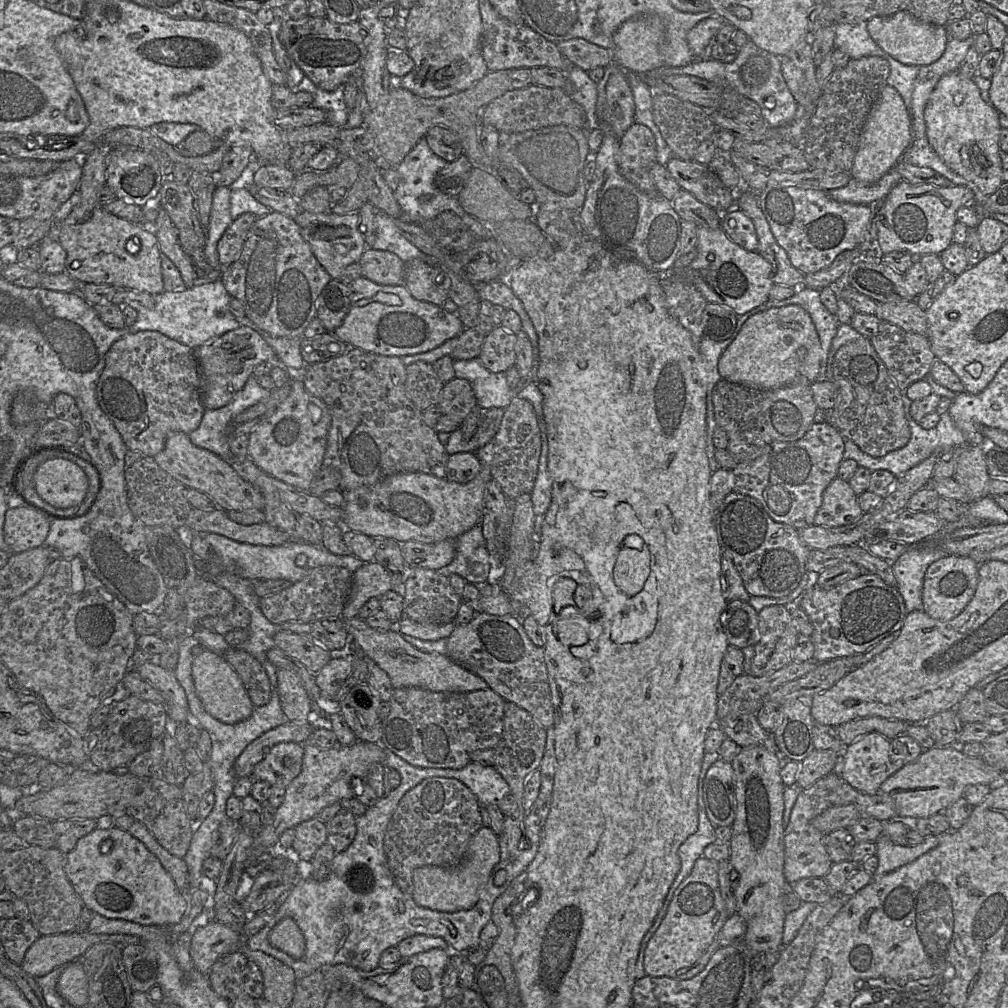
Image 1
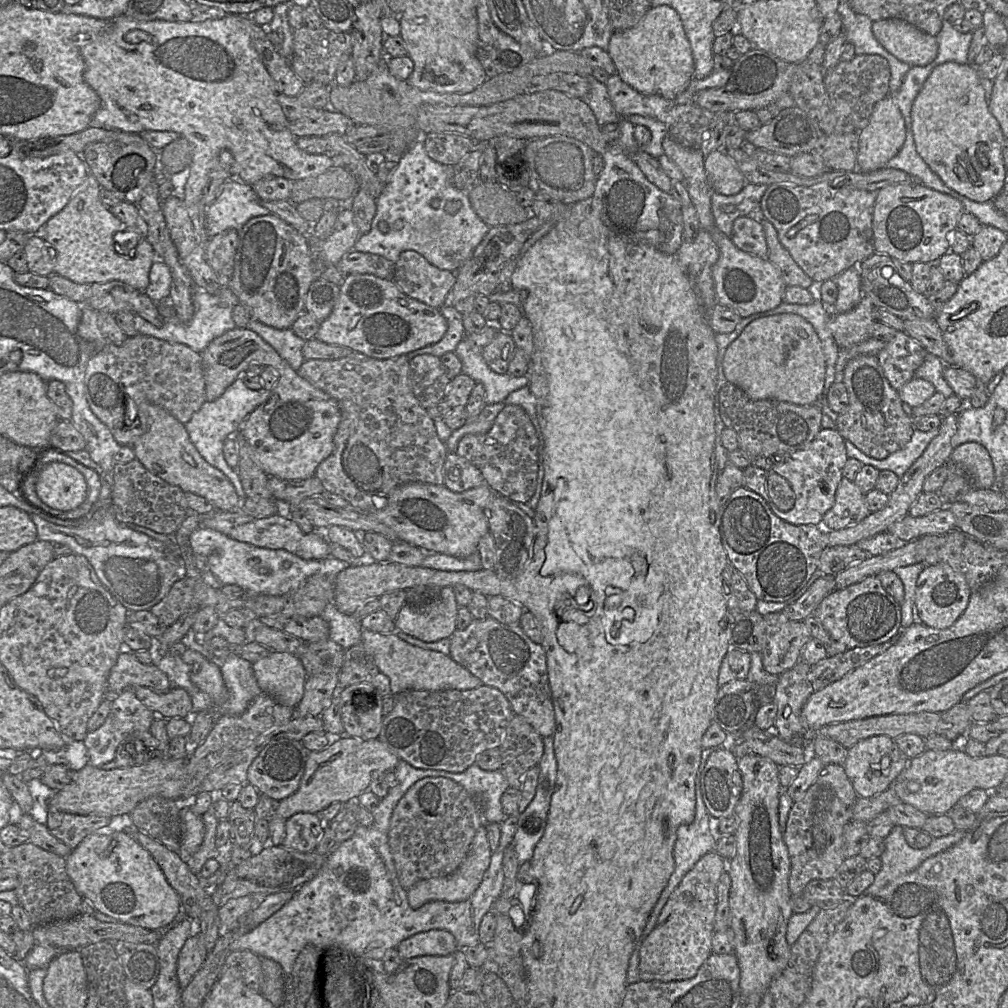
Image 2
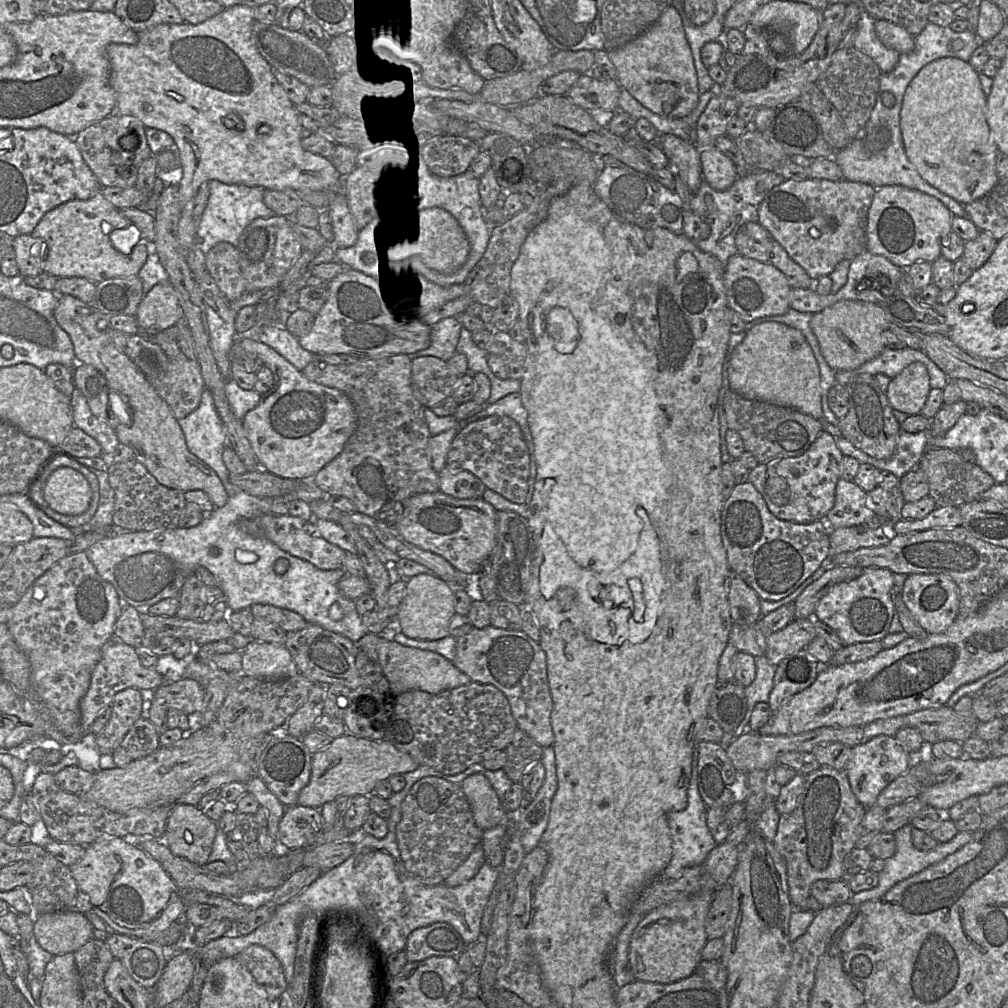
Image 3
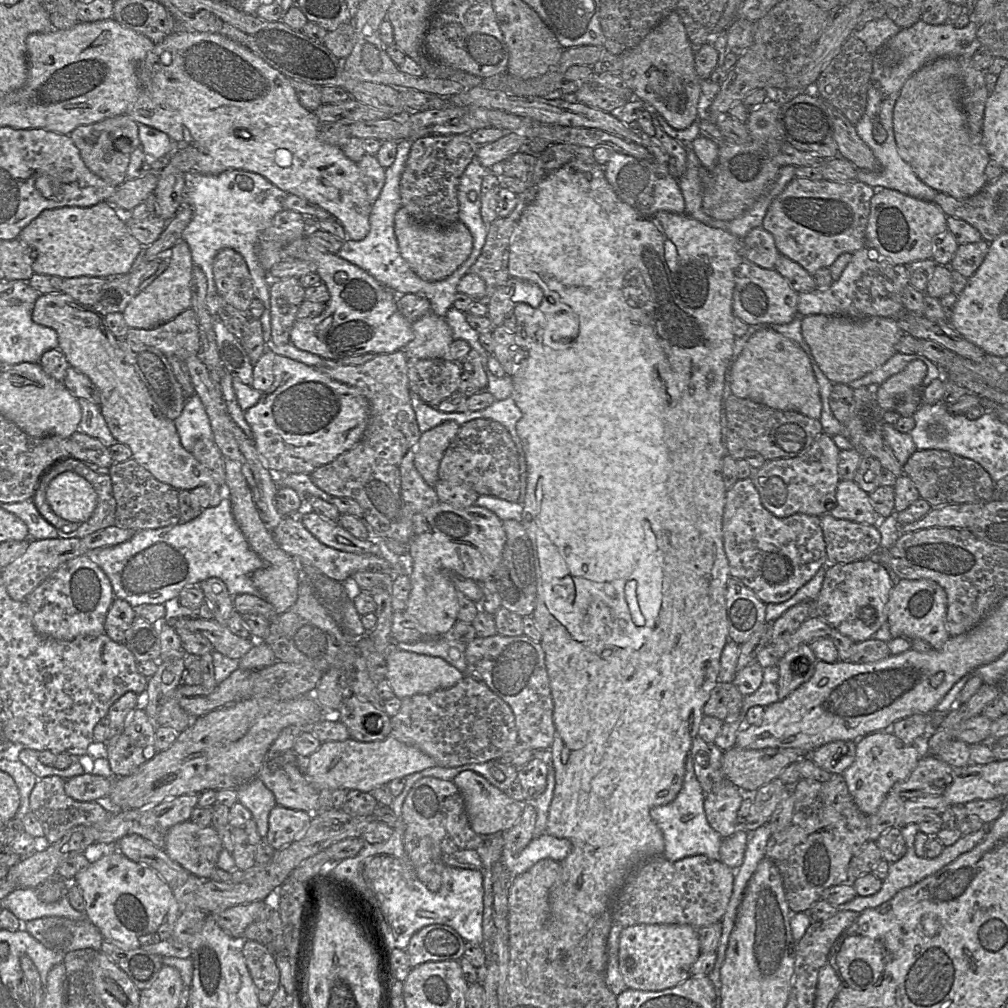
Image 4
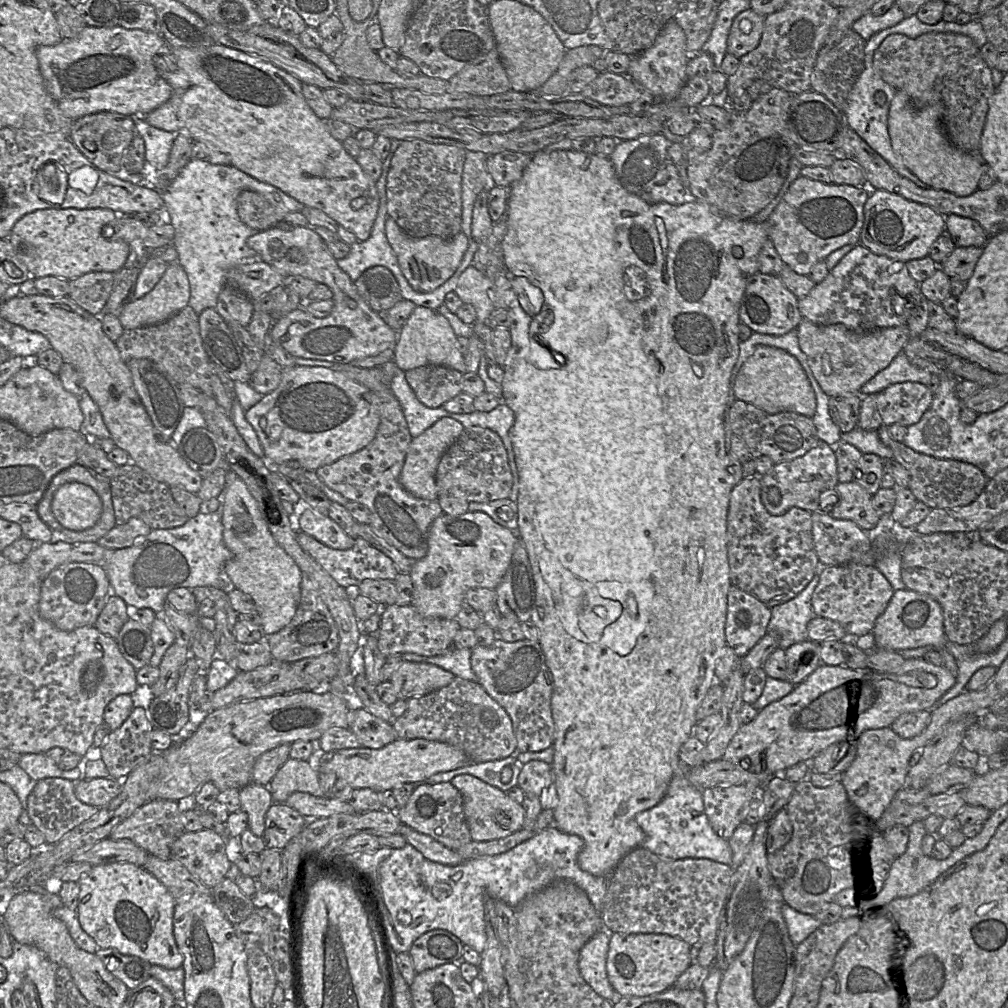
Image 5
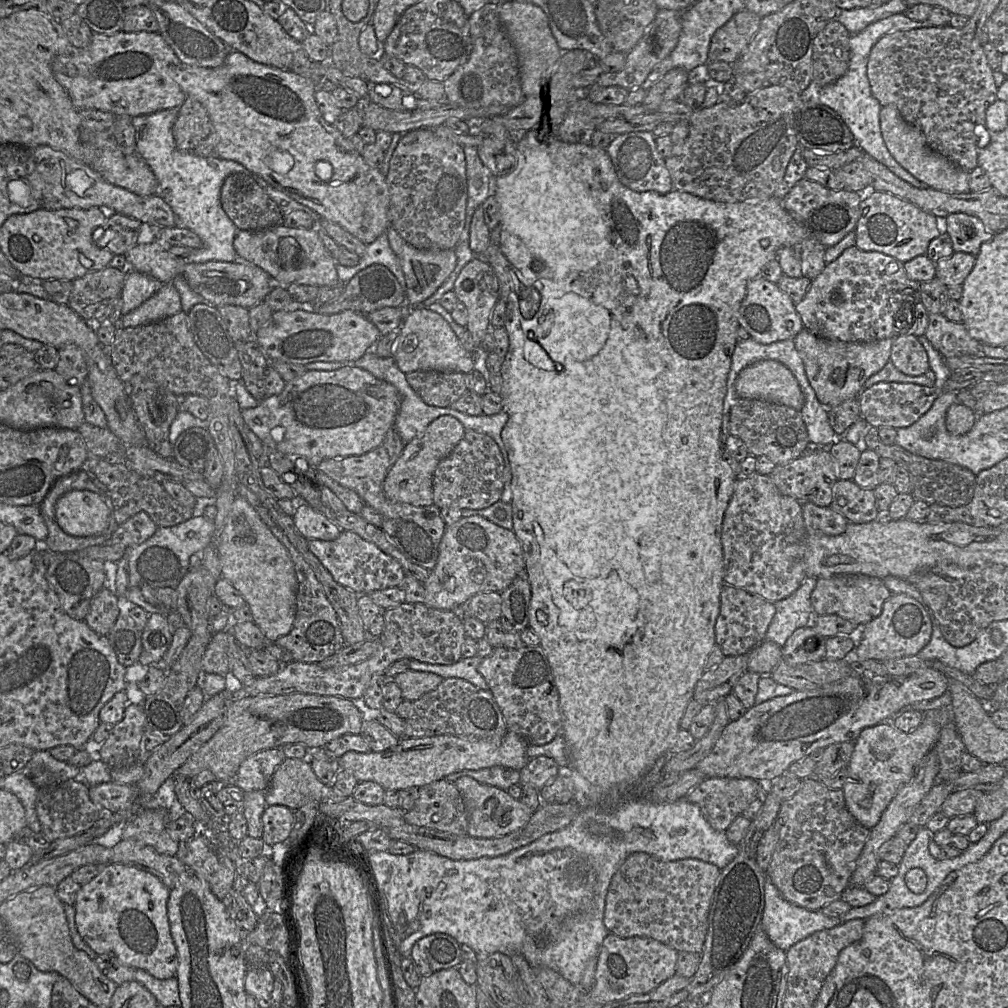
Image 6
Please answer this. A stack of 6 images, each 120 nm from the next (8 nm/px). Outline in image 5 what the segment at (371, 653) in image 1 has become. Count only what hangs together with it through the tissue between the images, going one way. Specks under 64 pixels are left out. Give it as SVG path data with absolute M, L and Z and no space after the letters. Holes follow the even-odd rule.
M403 661L392 673L389 681L394 687L395 696L408 700L445 687L454 678L453 673L433 664Z

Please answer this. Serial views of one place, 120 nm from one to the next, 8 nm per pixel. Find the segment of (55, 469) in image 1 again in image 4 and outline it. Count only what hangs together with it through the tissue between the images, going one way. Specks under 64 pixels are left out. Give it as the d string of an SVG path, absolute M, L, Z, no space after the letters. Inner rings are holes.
M66 471L48 485L46 499L53 512L73 523L89 520L97 505L97 494L83 477Z

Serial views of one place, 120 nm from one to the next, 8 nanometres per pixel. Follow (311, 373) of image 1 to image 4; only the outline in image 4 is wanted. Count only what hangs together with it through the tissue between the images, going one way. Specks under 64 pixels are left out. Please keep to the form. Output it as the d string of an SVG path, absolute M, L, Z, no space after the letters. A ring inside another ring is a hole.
M403 350L390 354L378 354L361 365L342 365L336 360L322 358L316 367L331 379L357 388L368 400L370 416L360 441L351 449L339 455L332 462L311 473L312 482L332 497L349 497L363 509L363 521L380 536L394 539L408 545L413 536L413 517L439 502L434 487L429 486L414 465L414 452L421 436L416 415L411 405L408 358Z

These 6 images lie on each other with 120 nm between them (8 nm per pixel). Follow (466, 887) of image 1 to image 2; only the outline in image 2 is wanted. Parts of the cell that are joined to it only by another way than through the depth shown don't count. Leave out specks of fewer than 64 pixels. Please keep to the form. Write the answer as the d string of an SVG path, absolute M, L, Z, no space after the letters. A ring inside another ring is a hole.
M483 825L476 833L464 861L454 873L445 877L420 880L410 887L407 892L410 907L418 909L432 901L462 902L467 900L479 887L489 867L492 853L487 838L487 829Z

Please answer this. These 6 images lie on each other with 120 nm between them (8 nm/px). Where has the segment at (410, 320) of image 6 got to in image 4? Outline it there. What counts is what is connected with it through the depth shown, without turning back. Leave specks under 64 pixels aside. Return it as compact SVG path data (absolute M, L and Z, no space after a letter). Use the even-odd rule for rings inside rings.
M430 312L412 323L413 339L403 349L408 360L450 360L452 331L443 317Z

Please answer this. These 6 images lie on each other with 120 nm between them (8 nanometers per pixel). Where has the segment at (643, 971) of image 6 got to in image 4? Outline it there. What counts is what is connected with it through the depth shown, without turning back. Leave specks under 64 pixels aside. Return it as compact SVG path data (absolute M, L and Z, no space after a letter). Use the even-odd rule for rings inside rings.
M640 924L624 928L619 943L619 969L630 989L663 991L685 982L700 956L698 930L686 924Z

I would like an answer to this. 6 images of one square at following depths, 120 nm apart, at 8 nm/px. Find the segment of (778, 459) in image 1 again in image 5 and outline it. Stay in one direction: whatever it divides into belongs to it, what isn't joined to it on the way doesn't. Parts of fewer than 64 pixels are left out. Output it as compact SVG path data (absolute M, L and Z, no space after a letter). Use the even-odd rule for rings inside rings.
M819 441L817 446L805 455L791 461L774 464L770 471L760 476L761 502L766 510L771 515L779 516L790 508L797 507L811 513L830 515L839 502L836 491L839 481L834 447Z

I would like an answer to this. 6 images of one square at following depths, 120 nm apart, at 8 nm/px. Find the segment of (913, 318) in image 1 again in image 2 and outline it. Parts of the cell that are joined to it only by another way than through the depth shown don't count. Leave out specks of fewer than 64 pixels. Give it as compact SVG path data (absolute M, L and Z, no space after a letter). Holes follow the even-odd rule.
M917 318L903 322L903 331L918 341L928 354L937 356L945 366L953 366L949 349L935 318Z

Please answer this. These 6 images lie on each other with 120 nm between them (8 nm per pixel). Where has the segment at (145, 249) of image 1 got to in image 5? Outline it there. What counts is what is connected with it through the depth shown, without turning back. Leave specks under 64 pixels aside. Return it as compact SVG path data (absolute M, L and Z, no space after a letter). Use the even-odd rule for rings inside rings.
M108 208L40 209L20 218L8 240L17 257L27 266L30 278L55 276L72 280L89 272L117 273L124 268L131 245L121 239L107 239L102 232L118 216Z

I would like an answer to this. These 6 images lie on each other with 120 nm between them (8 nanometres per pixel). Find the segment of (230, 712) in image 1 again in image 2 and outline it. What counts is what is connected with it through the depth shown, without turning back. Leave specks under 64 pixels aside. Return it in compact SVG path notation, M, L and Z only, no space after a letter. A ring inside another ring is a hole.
M187 649L181 656L182 660L192 665L191 681L201 691L208 694L215 704L227 699L227 689L220 668L210 662L201 653Z

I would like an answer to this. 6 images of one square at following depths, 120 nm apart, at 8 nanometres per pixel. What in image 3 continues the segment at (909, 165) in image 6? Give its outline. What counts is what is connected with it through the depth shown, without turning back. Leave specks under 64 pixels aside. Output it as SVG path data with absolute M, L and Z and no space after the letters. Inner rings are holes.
M959 58L936 59L911 80L900 112L900 130L910 162L926 182L963 205L982 198L999 181L995 167L999 151L986 119L979 73Z

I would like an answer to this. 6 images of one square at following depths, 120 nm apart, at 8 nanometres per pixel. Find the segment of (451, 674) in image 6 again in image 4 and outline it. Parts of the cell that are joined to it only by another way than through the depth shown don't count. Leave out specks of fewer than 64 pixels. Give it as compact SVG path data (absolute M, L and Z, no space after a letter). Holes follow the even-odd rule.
M447 637L415 643L400 642L395 644L399 650L442 658L462 673L466 670L466 645Z

